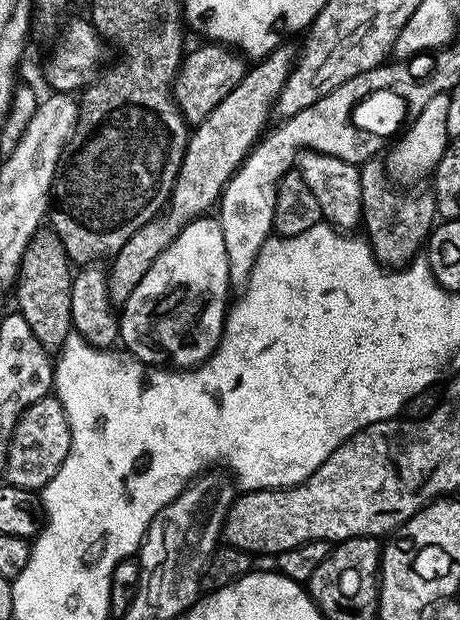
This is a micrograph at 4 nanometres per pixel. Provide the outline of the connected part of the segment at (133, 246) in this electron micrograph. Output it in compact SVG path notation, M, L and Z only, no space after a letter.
M291 42L281 44L276 50L269 52L268 55L254 63L257 65L254 67L252 65L246 71L243 81L239 82L239 86L235 90L231 90L231 93L227 94L227 97L215 106L211 114L194 127L185 148L185 157L181 163L181 169L177 172L177 179L172 192L169 193L164 209L151 217L139 230L135 230L135 234L131 234L131 238L127 238L127 242L123 242L123 246L119 246L119 250L111 257L107 271L109 274L109 297L114 306L124 305L125 300L131 298L135 286L139 286L139 282L143 282L143 274L147 274L147 270L151 270L151 262L155 262L155 258L159 258L159 254L163 254L163 250L167 250L167 246L171 246L173 239L189 223L208 213L211 210L209 208L216 205L227 181L241 167L241 163L249 155L250 149L264 135L268 127L269 116L272 117L277 98L282 92L282 88L290 76L290 70L296 63L299 54L296 45L293 46L292 44Z

